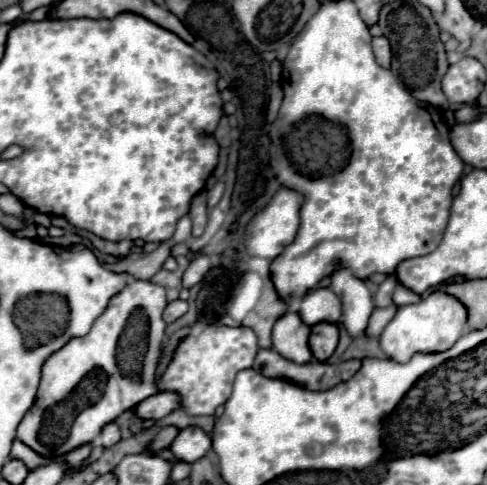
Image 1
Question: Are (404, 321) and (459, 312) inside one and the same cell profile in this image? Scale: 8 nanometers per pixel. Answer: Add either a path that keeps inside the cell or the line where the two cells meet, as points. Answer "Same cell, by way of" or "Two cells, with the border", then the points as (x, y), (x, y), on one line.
Same cell, by way of (449, 327)

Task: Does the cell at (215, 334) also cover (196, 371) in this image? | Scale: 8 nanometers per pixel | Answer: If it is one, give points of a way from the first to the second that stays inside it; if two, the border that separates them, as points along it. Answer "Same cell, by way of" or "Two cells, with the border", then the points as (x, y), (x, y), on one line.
Same cell, by way of (222, 350)

